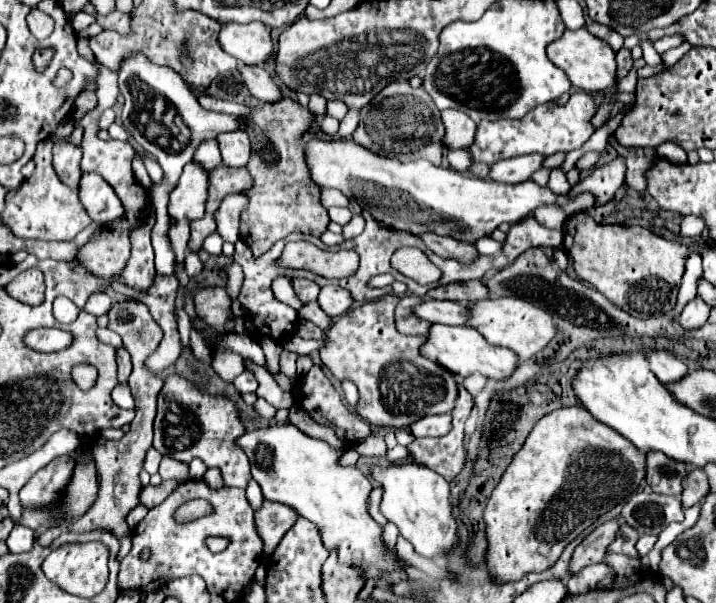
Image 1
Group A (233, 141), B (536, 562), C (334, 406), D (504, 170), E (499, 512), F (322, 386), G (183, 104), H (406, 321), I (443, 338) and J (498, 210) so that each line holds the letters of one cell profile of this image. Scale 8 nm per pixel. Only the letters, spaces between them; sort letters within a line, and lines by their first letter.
A
B E
C F
D
G
H
I
J

